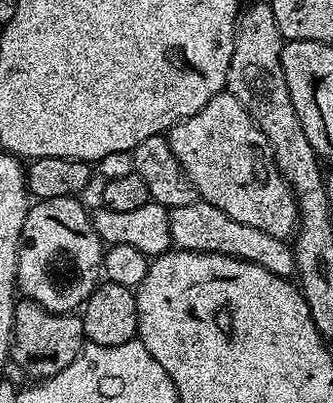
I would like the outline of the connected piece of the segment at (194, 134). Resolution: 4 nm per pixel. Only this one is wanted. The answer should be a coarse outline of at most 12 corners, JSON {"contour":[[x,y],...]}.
{"contour":[[216,94],[167,137],[204,201],[288,239],[297,198],[267,136]]}

